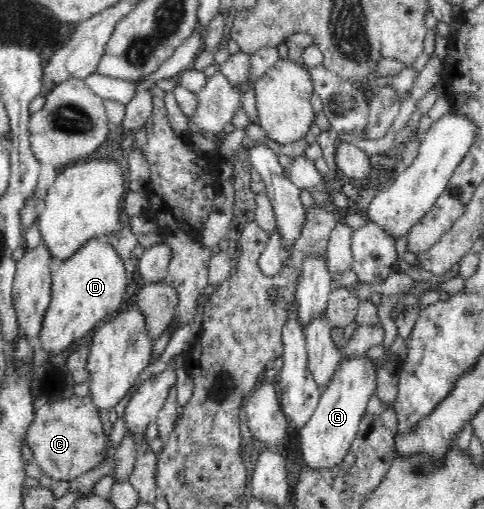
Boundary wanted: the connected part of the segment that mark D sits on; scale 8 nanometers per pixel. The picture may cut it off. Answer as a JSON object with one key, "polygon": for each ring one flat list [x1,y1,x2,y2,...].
{"polygon":[[105,238,90,239,62,264,59,264,57,270,52,270,50,288,52,292,50,304,45,311,43,326,37,337,43,351,47,351,48,354,61,354,61,352,69,350,69,345,73,342,80,343,83,337,89,334,101,320,105,320,109,314,114,316,118,313,117,310,123,304,123,296,125,296,125,288,127,288,127,271,119,253]]}

